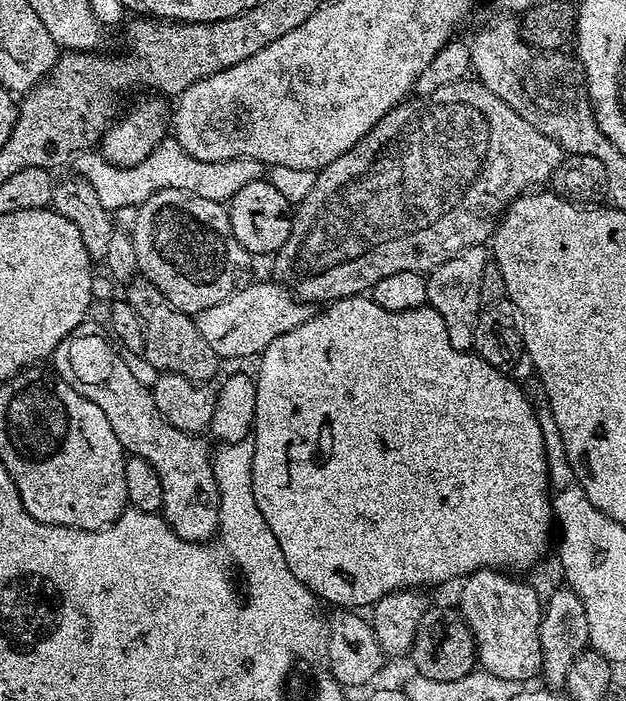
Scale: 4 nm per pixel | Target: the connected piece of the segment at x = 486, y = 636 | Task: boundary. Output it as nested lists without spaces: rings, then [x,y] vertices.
[[[480,568],[477,572],[471,573],[461,584],[464,585],[460,588],[458,608],[462,613],[462,619],[472,631],[472,637],[476,639],[479,667],[500,679],[524,682],[527,676],[534,674],[536,676],[541,671],[539,626],[542,615],[542,596],[540,598],[524,578],[517,578],[507,571],[495,568]]]

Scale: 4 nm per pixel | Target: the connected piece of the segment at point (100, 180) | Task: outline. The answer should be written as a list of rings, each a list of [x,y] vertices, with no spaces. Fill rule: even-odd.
[[[166,138],[142,162],[121,164],[113,162],[100,150],[89,150],[75,157],[75,171],[92,182],[101,196],[102,204],[111,210],[120,207],[139,209],[145,200],[151,200],[154,194],[162,190],[182,190],[193,192],[195,196],[210,198],[221,202],[231,201],[232,197],[250,182],[265,175],[266,166],[260,160],[238,158],[222,162],[208,162],[194,158],[174,138]]]

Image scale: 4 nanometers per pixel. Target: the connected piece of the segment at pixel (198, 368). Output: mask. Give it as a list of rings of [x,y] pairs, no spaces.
[[[136,278],[127,285],[127,302],[137,312],[144,329],[144,348],[142,356],[161,373],[178,372],[197,382],[208,382],[208,379],[219,370],[221,357],[202,338],[195,319],[189,313],[181,312],[168,303],[164,293],[148,278]]]

